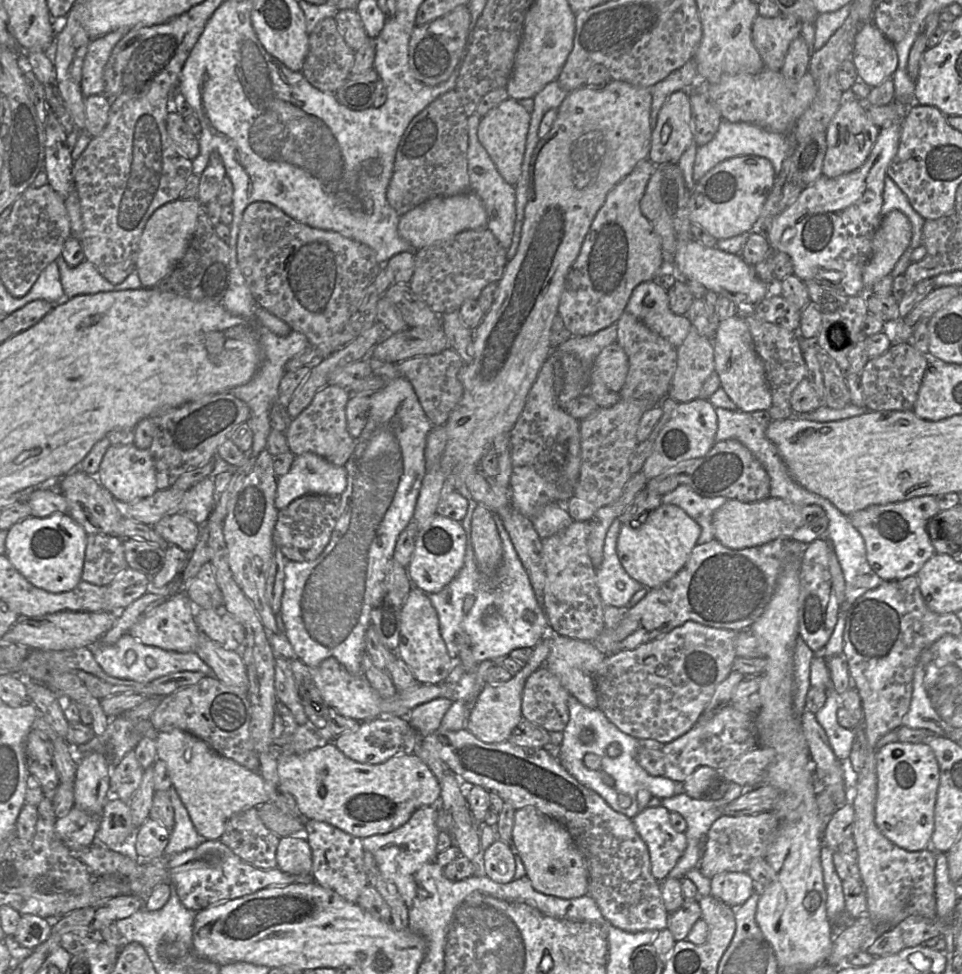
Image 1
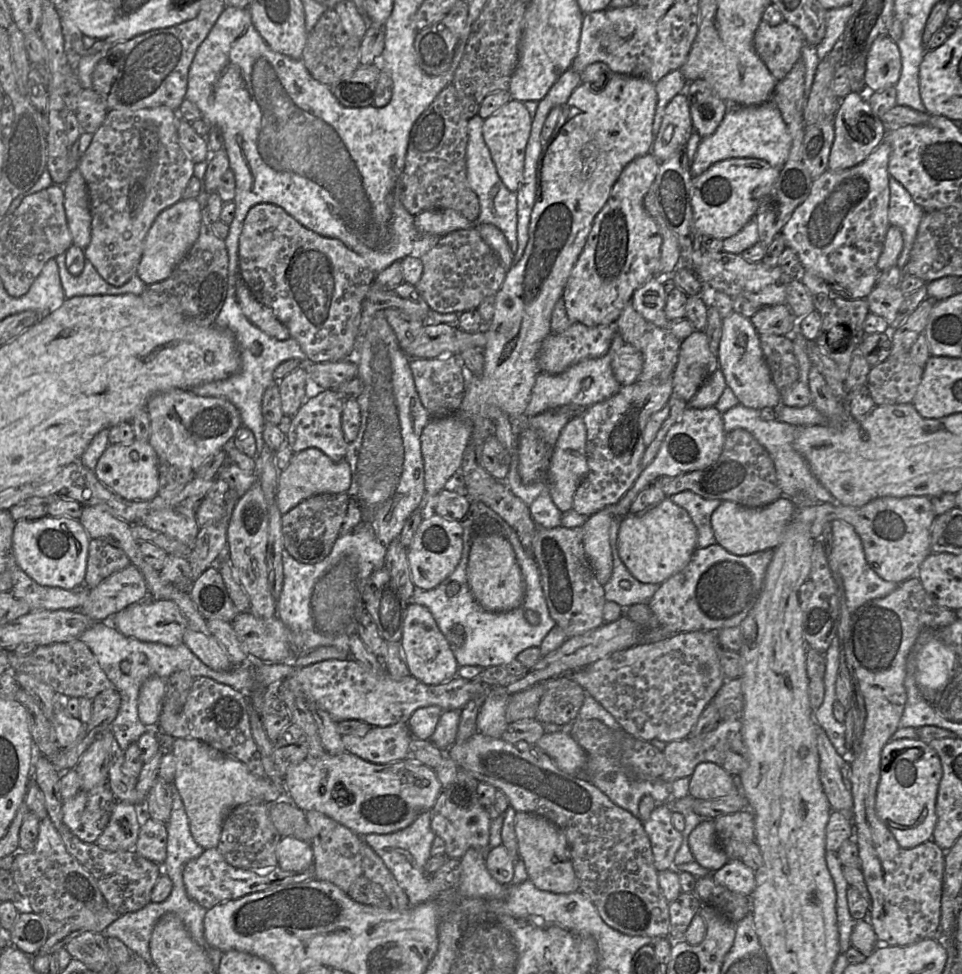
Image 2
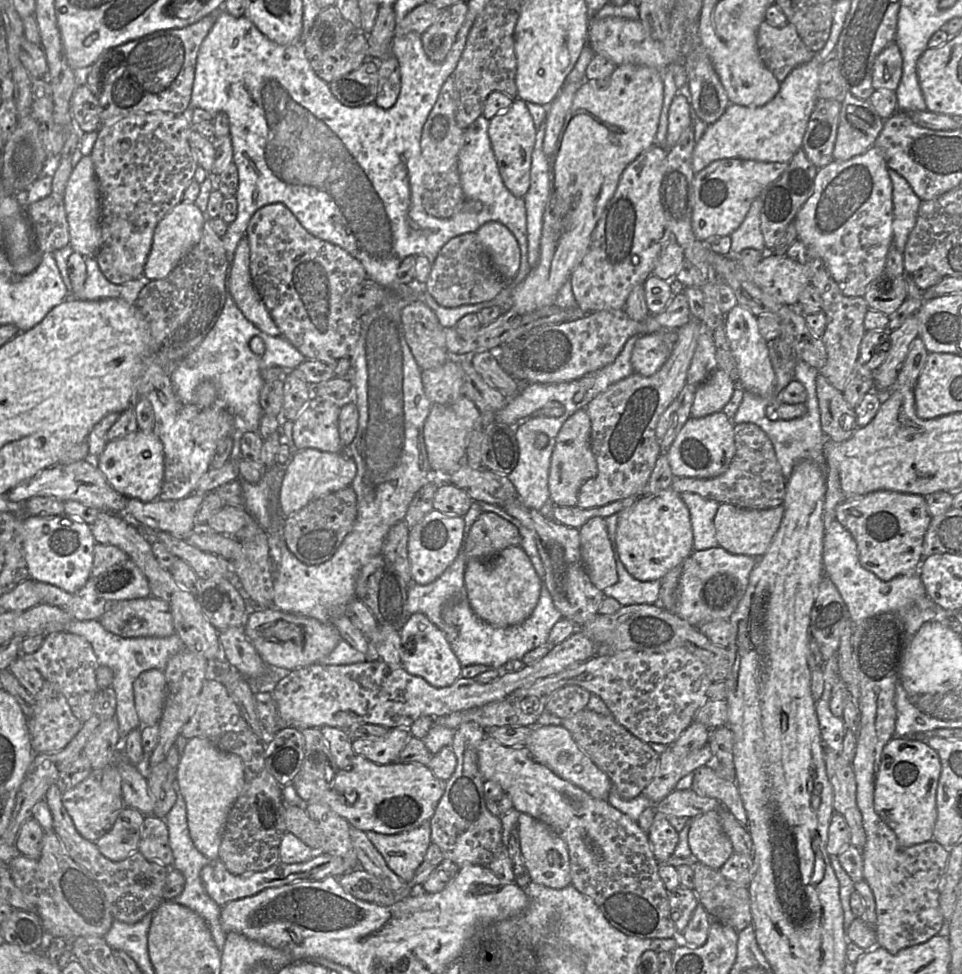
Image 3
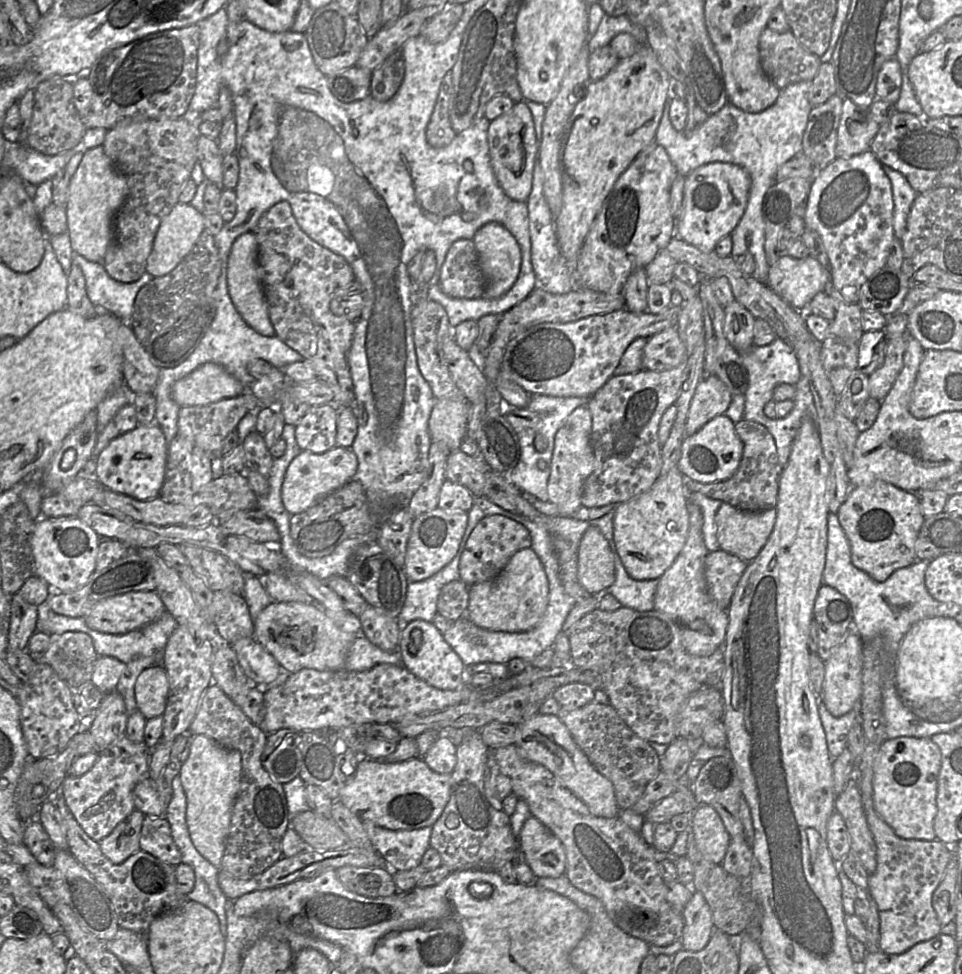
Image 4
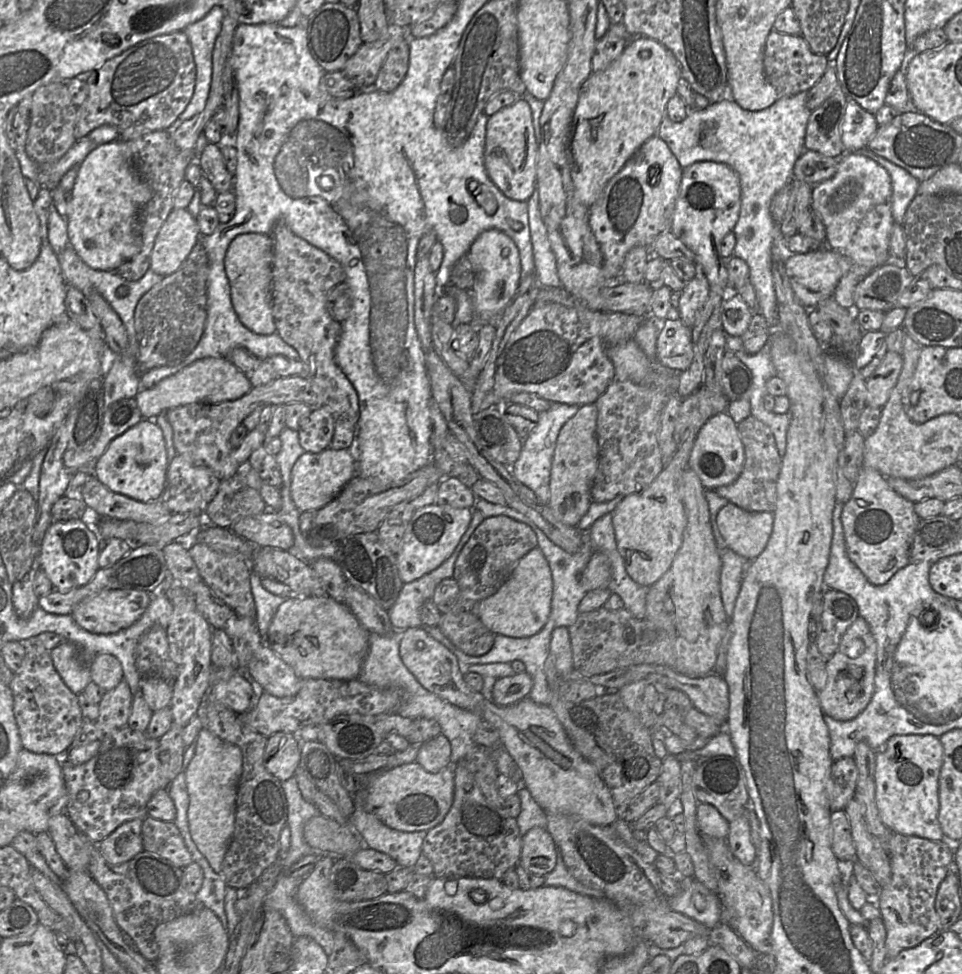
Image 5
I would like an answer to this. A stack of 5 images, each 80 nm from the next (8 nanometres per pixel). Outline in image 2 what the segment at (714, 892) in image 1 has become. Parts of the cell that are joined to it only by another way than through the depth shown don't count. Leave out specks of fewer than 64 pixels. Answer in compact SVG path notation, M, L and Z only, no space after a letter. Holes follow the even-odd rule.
M741 859L731 860L711 874L719 885L746 896L752 894L756 885L755 872L746 866Z

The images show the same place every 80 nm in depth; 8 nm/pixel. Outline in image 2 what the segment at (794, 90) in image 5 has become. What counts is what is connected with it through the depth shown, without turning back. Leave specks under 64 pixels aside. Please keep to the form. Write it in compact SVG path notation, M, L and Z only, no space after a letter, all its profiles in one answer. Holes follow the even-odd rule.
M761 20L754 35L754 48L777 81L801 59L804 44L802 33L786 21L771 26Z

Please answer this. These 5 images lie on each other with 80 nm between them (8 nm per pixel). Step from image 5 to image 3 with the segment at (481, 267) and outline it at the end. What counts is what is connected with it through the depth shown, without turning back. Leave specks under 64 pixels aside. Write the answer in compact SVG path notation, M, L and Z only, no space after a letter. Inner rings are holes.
M489 221L477 231L482 244L488 250L493 265L505 281L511 281L520 268L520 246L512 232L497 221Z

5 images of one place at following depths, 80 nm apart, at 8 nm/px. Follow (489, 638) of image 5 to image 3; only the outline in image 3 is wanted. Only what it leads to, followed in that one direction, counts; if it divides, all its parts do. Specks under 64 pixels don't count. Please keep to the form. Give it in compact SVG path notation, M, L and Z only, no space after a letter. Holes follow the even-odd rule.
M483 512L471 527L465 548L467 562L470 559L489 560L510 546L520 546L521 535L517 527L504 518L490 512Z

